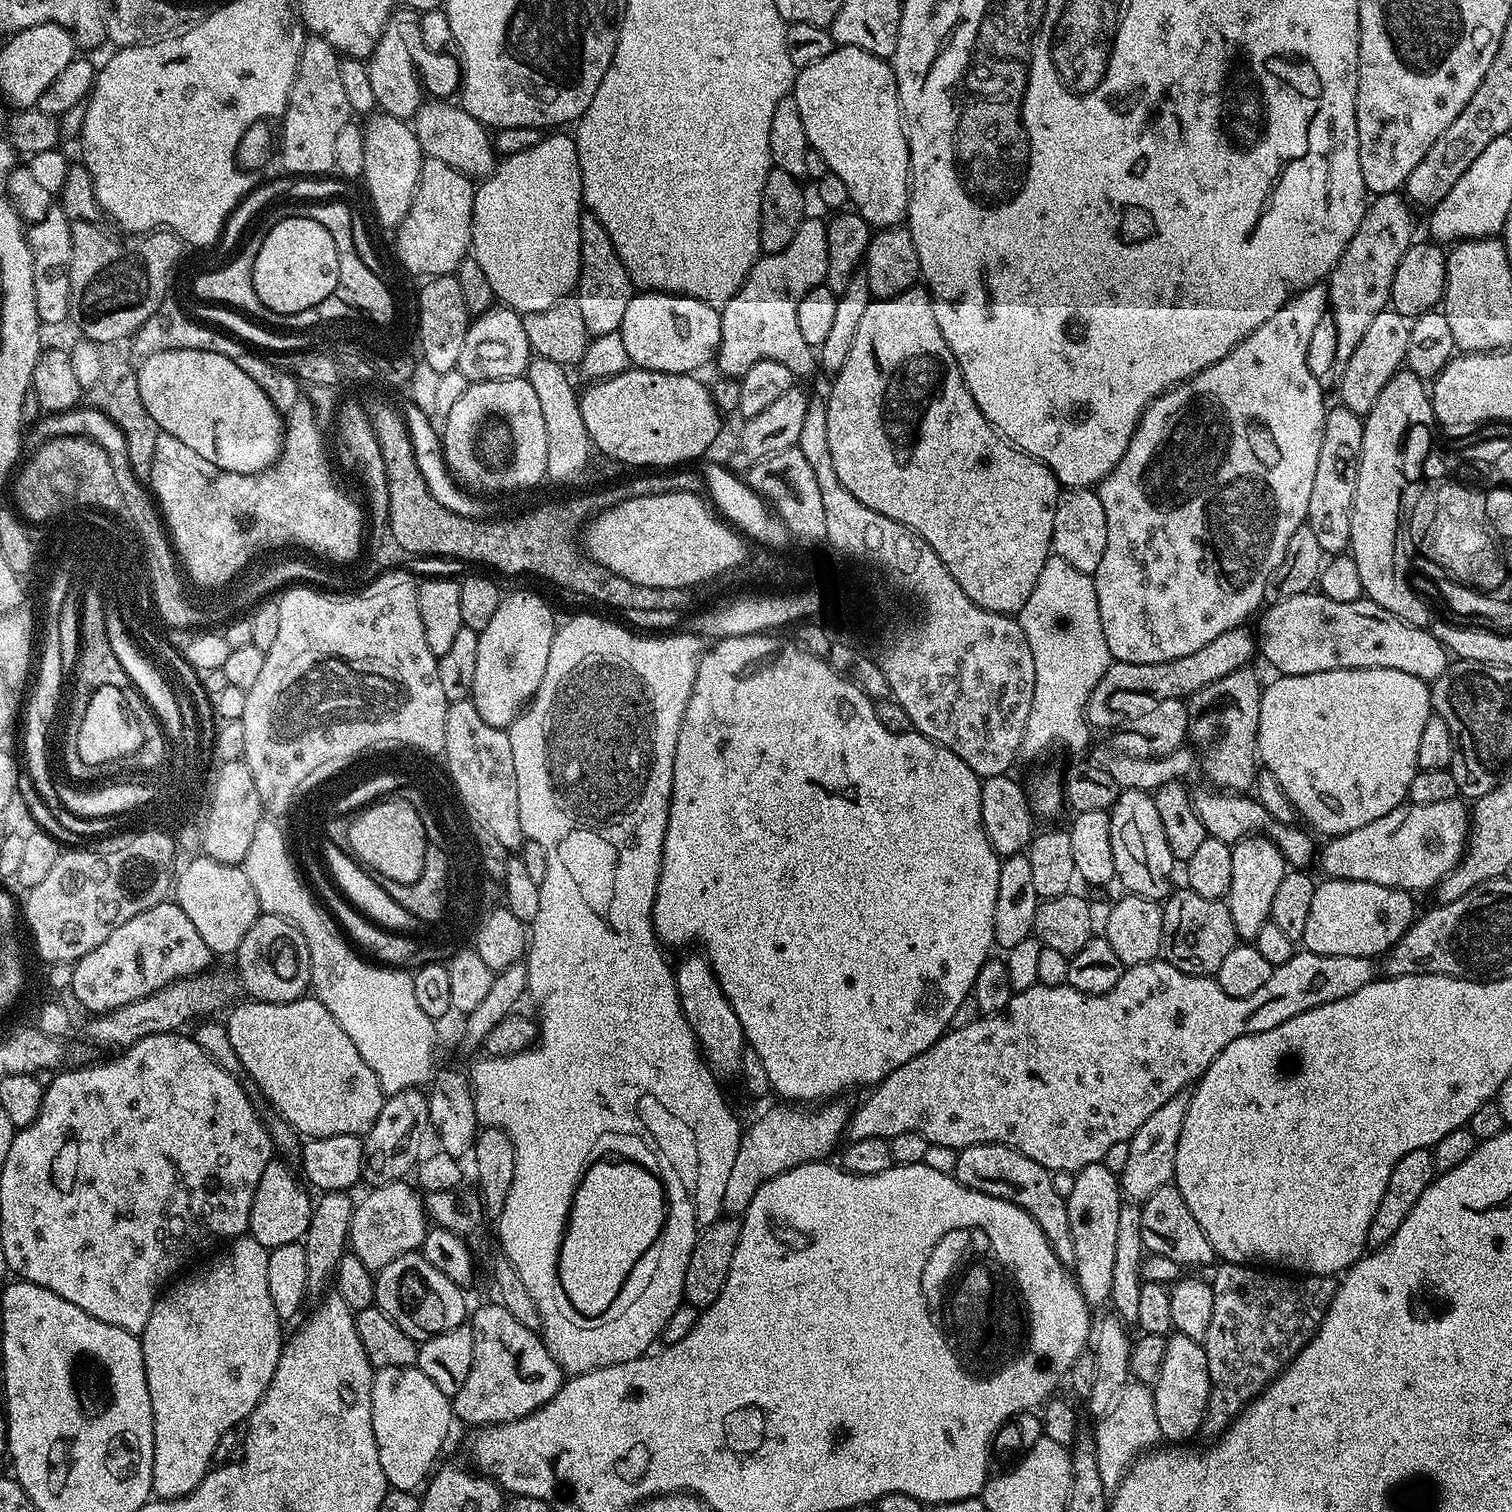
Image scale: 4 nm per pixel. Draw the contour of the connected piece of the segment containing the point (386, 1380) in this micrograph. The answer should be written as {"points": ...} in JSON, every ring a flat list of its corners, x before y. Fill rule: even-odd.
{"points":[[418,1367,381,1368,372,1377,372,1421,374,1442,378,1442,378,1462,382,1462,382,1474,386,1474,389,1489,416,1492,429,1479,433,1471,432,1463,439,1458,444,1448,444,1439,454,1425,450,1397,442,1394,442,1390,438,1390,438,1386,434,1386,434,1382,430,1382,430,1378,426,1378,426,1374,422,1374]]}

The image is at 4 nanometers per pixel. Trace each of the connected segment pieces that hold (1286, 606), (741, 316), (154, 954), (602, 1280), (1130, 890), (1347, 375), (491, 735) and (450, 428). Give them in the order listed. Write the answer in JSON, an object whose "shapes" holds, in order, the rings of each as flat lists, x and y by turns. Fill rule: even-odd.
{"shapes":[[[1313,590,1294,594,1294,598,1286,598,1279,604,1268,604,1259,616,1259,655,1282,676,1347,668,1381,668,1402,670,1402,674,1414,674,1414,678,1431,682,1437,680,1450,663,1448,649,1438,642,1431,630,1410,626,1367,598,1334,602,1334,598,1326,598]],[[806,218,798,226,798,234,786,246,786,250,769,252,761,255,756,265,750,270,750,274,742,282,742,286,720,308,720,321,722,322,722,338,720,339,720,351,716,353,715,367,720,367,720,372,725,377,739,378,754,366,754,362,773,360,782,362,791,370,793,377,808,376,818,368,818,356,806,338,802,338,798,326,798,302,810,294,810,290,821,287,826,278,826,266,828,265,828,251,826,250,827,223,822,219,812,220]],[[161,902,150,910,130,918,130,922,122,922,102,946,94,946,90,954,86,954,81,960,75,961,73,984,70,989,71,995,76,995,76,1000,88,1011,88,1014,99,1014,109,1012,122,1006,130,1004,140,998,146,998,152,992,162,990,174,981,189,977,199,976,201,972,209,971,208,963,214,960,214,954,206,942,202,942,198,930,182,914,182,910,174,902]],[[605,1165,601,1184,639,1188,640,1192,644,1192,644,1200,584,1200,584,1188,580,1188,576,1213,573,1213,574,1226,580,1224,582,1216,586,1220,592,1212,592,1216,596,1216,594,1228,600,1238,600,1250,594,1254,564,1254,564,1288,568,1288,568,1296,576,1300,576,1308,584,1308,584,1312,600,1312,604,1304,610,1304,610,1296,620,1287,627,1267,631,1267,637,1255,648,1248,648,1240,652,1240,652,1236,656,1236,656,1228,660,1228,660,1188,656,1188,656,1180,652,1180,652,1176,644,1176,639,1168,629,1165],[580,1258,584,1264,578,1264]],[[1137,788,1123,789,1108,812,1108,817,1110,818,1110,854,1114,854,1114,870,1118,884,1124,887,1125,893,1150,898,1157,902,1163,901,1170,892,1168,879,1172,876,1174,859,1167,841,1166,831,1162,826,1162,819,1158,816,1158,807,1155,806,1155,795]],[[1385,310,1374,318,1374,322,1366,330,1362,342,1350,354,1350,362,1346,362,1340,371,1340,400,1346,410,1358,414,1361,418,1368,415,1378,402,1378,394,1386,390,1386,382,1394,378,1394,374,1405,367,1407,347,1410,346,1410,334,1413,321,1407,316,1391,310]],[[471,699,449,704,446,710,446,746,442,761,448,767,447,779,451,787,456,787,456,796,464,807,464,812,477,824,481,832,497,840,507,850,516,850,523,845,526,837,522,830,522,818,518,818,518,774,514,774,514,750,510,750,510,738,503,728,490,726,485,722]],[[524,376,469,383,462,398,442,420,442,425,448,469,473,493,520,492,545,479,546,421,542,418,538,397,534,395,534,386,530,386]]]}

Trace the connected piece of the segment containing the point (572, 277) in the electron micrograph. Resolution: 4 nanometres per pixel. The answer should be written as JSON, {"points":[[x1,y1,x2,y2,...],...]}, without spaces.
{"points":[[545,135,538,146,522,154,503,157,496,171,479,181,472,207,474,239,471,255,482,266,493,297,518,313,541,312,577,287,580,279,580,217,582,215,582,174,578,166,576,141,571,135]]}

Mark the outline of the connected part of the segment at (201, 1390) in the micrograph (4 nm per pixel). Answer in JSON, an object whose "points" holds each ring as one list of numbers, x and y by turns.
{"points":[[247,1234,238,1236,231,1241,230,1248,232,1248,232,1252,226,1253,225,1256,216,1256,213,1260,206,1261,201,1268,194,1269,189,1276,181,1275,175,1282,169,1283,161,1291,154,1310,150,1310,150,1318,146,1322,143,1332,139,1333,138,1336,142,1346,142,1358,146,1370,146,1382,150,1390,152,1421,154,1422,152,1496,162,1500,177,1500,186,1494,190,1494,199,1486,204,1475,213,1467,212,1455,215,1454,220,1439,235,1424,243,1425,247,1421,248,1415,255,1410,262,1394,270,1386,270,1382,274,1378,274,1370,278,1366,280,1350,283,1348,286,1339,285,1333,280,1333,282,1321,279,1314,274,1310,274,1302,270,1302,270,1286,266,1283,266,1262,268,1261,269,1249,263,1248,253,1236]]}

